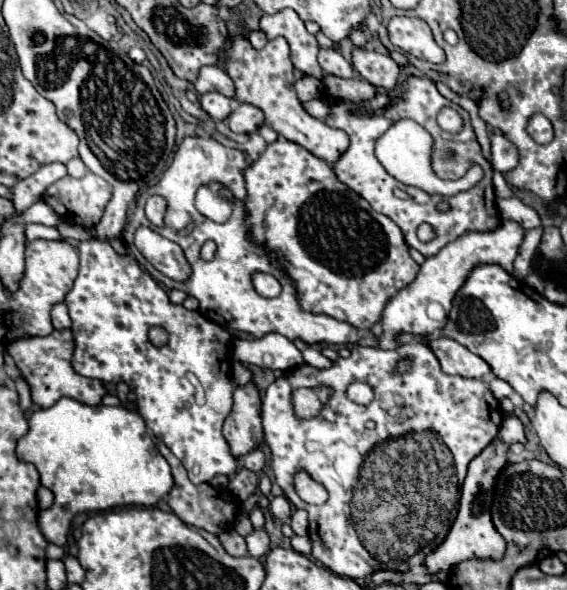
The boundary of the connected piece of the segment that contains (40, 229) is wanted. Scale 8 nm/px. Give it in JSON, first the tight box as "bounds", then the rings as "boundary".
{"bounds":[24,224,62,242],"boundary":[[[26,224],[24,236],[26,236],[26,242],[38,240],[38,238],[42,238],[42,240],[62,240],[62,236],[56,228],[48,228],[48,226],[42,226],[42,224]]]}

